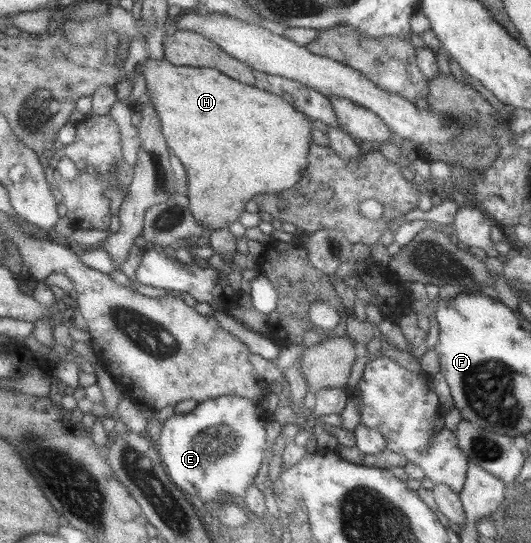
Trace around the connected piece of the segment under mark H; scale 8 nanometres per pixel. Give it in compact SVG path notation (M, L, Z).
M149 57L144 62L141 70L143 70L146 82L146 94L143 99L148 99L155 105L161 118L161 131L163 131L165 139L167 139L167 144L184 165L187 172L187 186L189 188L187 195L190 198L191 211L193 211L195 218L205 225L206 230L231 226L231 222L241 220L241 215L245 214L249 200L254 200L257 195L281 193L287 188L291 188L301 178L303 171L308 166L308 152L312 144L311 127L313 124L307 120L306 116L295 105L289 104L284 98L273 93L250 84L243 84L241 81L235 80L232 76L227 76L227 74L216 68L177 66L176 64L171 64L166 58L155 60L155 58Z

